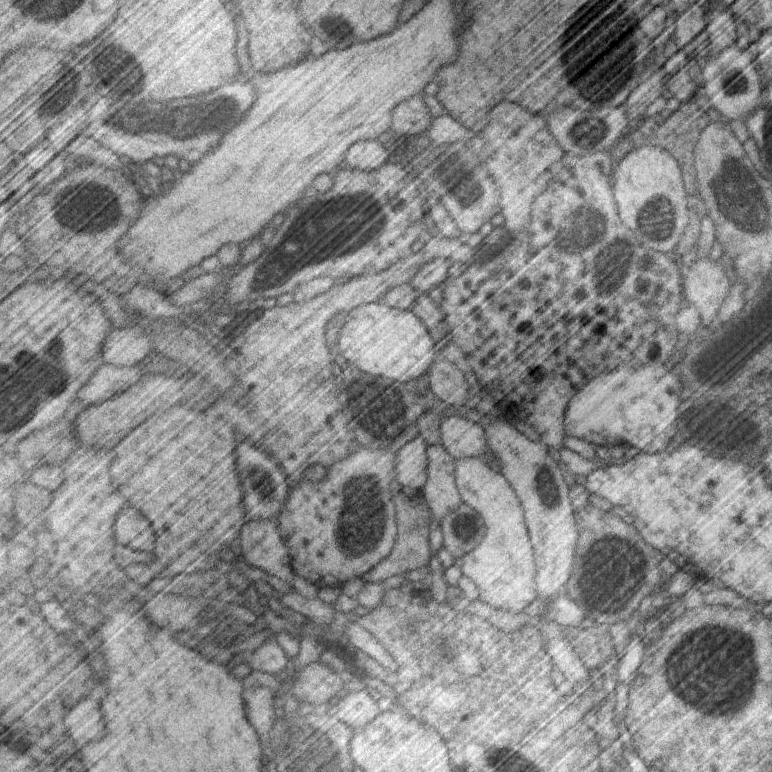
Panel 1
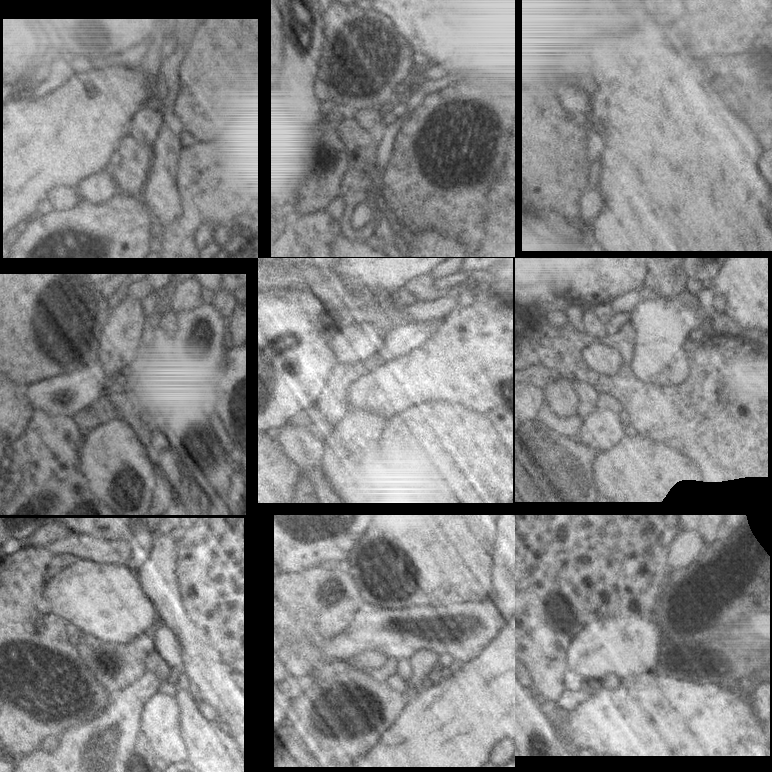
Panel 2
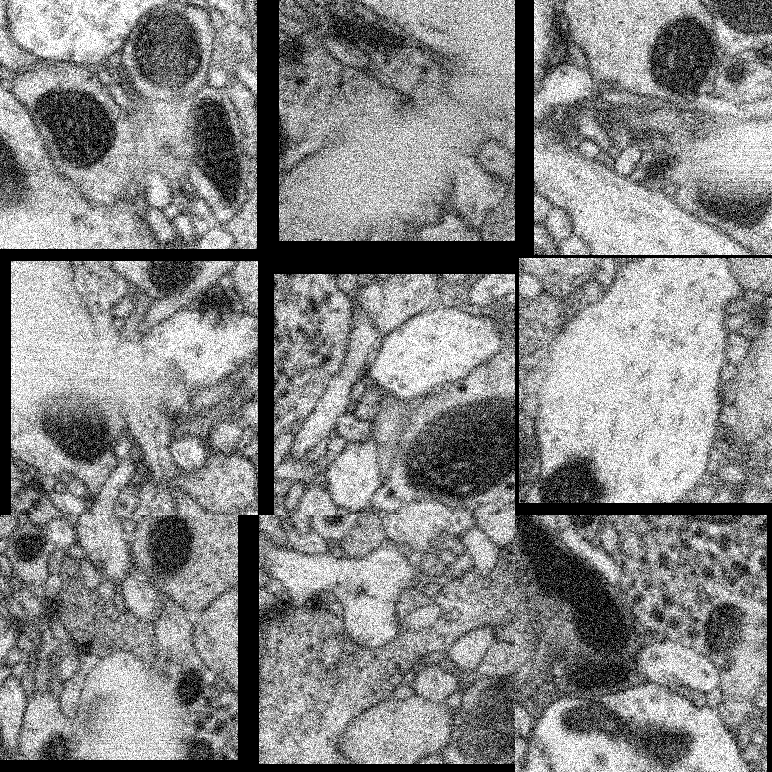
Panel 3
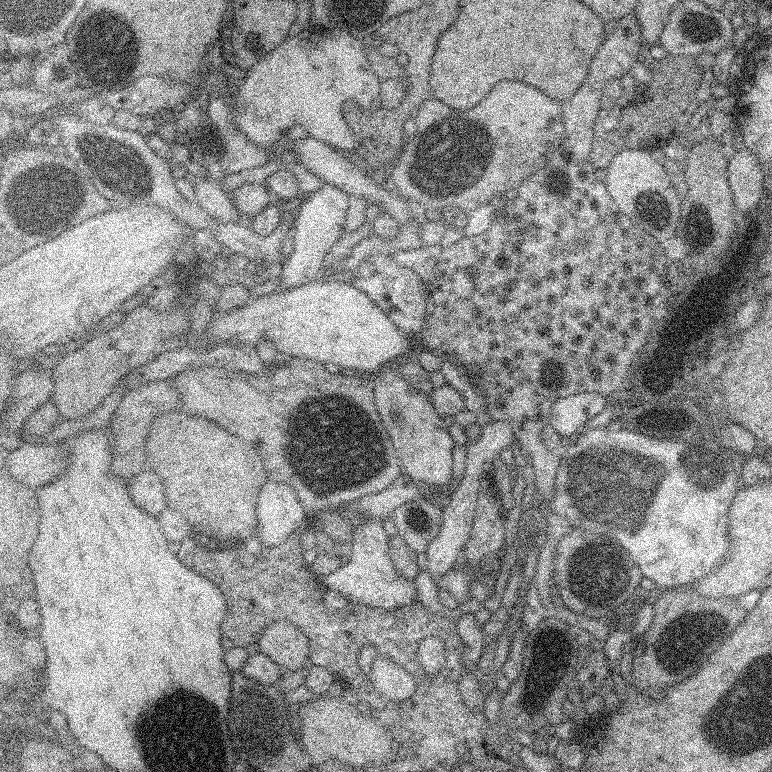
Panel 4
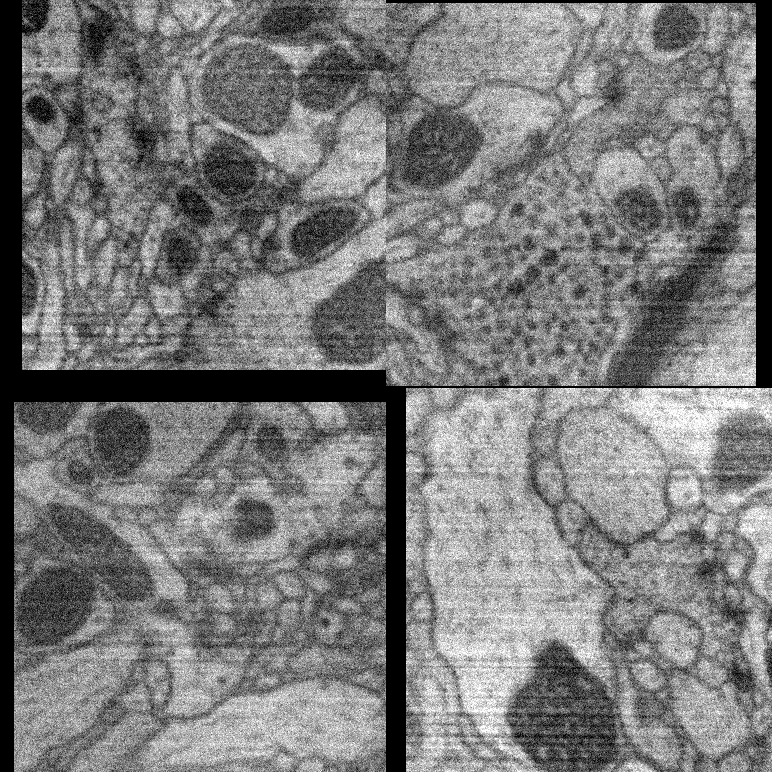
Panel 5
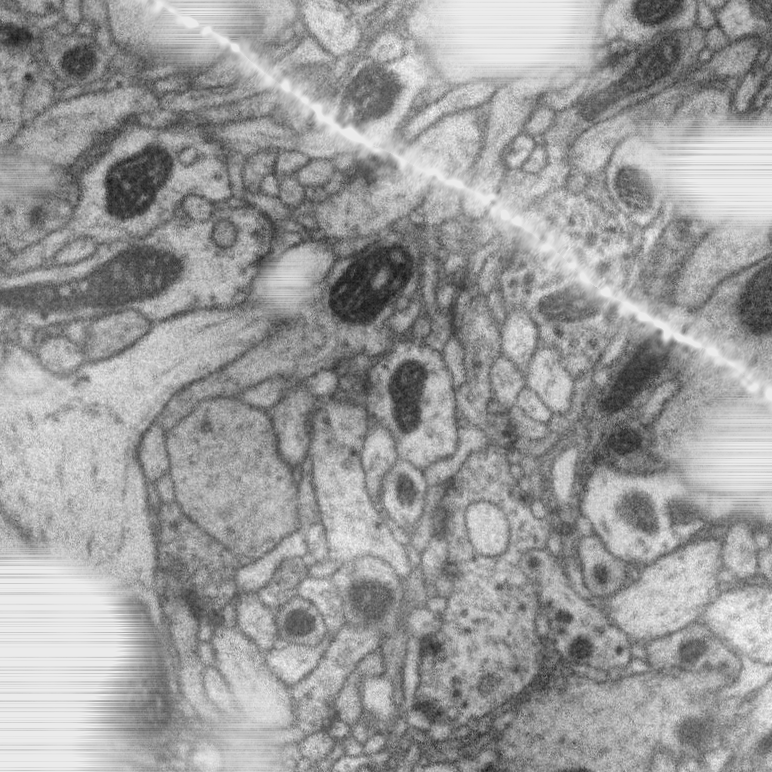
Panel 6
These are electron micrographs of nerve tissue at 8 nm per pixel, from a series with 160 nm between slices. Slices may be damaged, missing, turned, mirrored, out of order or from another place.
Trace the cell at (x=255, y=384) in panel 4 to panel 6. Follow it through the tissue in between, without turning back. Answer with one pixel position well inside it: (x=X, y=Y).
(x=354, y=527)

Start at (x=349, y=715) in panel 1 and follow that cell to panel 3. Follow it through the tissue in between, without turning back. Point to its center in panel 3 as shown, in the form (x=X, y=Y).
(x=433, y=684)

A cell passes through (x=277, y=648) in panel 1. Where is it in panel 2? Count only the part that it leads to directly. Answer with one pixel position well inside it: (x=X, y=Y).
(x=529, y=400)

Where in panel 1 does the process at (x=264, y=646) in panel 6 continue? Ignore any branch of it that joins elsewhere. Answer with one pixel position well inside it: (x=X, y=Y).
(x=316, y=684)

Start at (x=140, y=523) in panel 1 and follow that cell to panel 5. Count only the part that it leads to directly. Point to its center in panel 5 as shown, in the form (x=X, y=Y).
(x=549, y=478)

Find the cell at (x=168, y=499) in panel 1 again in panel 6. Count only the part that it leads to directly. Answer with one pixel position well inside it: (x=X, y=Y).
(x=230, y=481)

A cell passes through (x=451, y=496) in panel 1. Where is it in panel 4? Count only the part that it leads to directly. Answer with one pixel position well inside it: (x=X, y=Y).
(x=427, y=453)

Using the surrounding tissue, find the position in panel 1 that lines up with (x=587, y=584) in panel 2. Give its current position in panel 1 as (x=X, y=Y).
(x=590, y=344)

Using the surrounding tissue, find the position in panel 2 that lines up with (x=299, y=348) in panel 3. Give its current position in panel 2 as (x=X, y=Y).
(x=217, y=592)

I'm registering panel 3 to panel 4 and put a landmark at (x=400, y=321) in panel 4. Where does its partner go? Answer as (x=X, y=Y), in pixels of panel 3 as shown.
(x=387, y=337)

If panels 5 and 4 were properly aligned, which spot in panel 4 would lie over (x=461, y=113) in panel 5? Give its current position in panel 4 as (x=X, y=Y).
(x=478, y=111)

